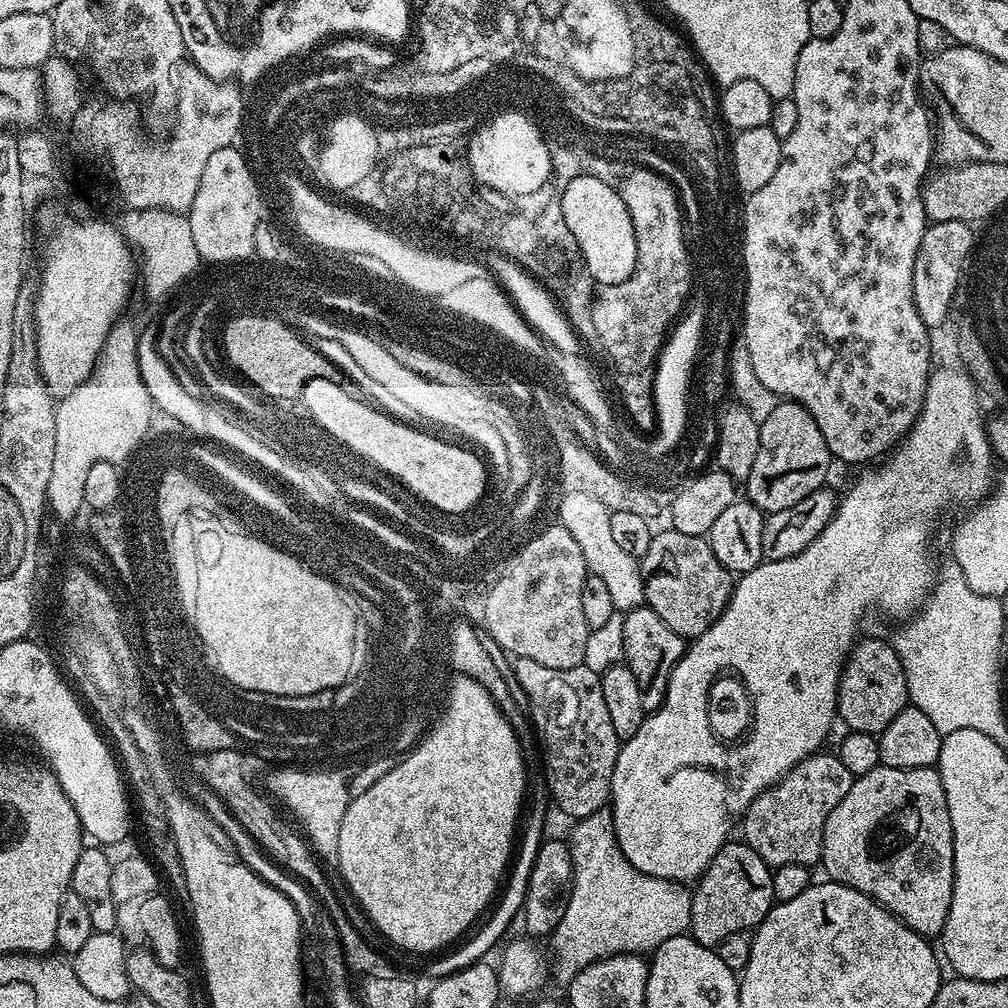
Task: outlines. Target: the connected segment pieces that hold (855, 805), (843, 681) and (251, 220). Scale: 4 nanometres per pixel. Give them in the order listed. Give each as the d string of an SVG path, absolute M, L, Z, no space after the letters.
M883 766L870 770L866 774L855 777L850 786L850 794L830 810L830 818L826 818L824 827L824 855L822 868L829 872L831 879L837 884L845 884L862 894L866 894L877 904L881 904L888 912L900 917L910 930L925 938L939 937L944 930L946 914L950 914L950 898L954 890L954 838L950 826L950 810L946 806L946 794L942 786L942 778L935 767L931 768L885 768Z
M861 639L853 647L844 662L844 670L840 674L840 689L836 699L836 711L842 724L844 720L845 729L853 732L879 734L886 730L886 726L890 726L890 722L894 722L894 718L901 710L909 707L908 687L902 670L902 662L898 658L895 647L889 641L887 644L884 640L863 640Z
M239 147L214 150L206 162L202 180L198 182L198 194L186 214L194 246L212 259L231 259L244 256L251 248L257 227L257 197L249 169L245 167L243 152Z

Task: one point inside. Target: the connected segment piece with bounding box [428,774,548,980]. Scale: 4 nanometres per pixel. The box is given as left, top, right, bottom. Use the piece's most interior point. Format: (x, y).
(509, 903)

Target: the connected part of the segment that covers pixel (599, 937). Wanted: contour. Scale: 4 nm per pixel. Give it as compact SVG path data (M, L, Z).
M601 810L590 814L586 818L575 821L571 825L572 837L568 840L567 855L572 861L572 882L568 894L568 905L566 906L566 914L562 914L562 922L558 922L558 926L550 933L550 941L552 940L552 952L550 948L550 956L556 961L551 961L550 976L556 979L560 986L566 986L577 976L582 969L590 966L596 960L605 960L608 956L613 956L619 952L635 952L637 954L648 954L659 946L662 942L666 942L666 938L674 938L675 936L685 935L691 929L690 914L692 913L692 893L683 883L673 882L671 880L663 880L662 878L654 878L650 874L642 874L642 870L638 870L634 866L630 866L630 862L616 841L616 831L614 830L614 822L612 821L611 811Z

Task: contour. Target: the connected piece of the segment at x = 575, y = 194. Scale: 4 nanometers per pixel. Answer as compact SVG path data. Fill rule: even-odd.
M576 180L572 188L566 188L564 204L559 209L563 227L576 235L582 245L583 267L597 284L619 283L632 276L638 254L634 222L630 222L630 214L616 192L608 192L608 188L596 184L596 180Z

